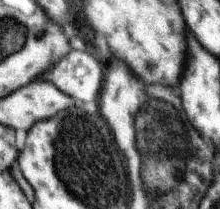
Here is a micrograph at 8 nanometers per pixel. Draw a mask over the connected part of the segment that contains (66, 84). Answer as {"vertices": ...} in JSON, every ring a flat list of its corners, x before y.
{"vertices":[[73,51,65,57,65,61,59,60,50,70,39,73,36,79,51,82,69,97,75,97,79,101,89,101,89,99,98,97,103,84,101,79,103,76,101,65,97,63,97,59,93,59,93,55,89,55,85,51]]}

